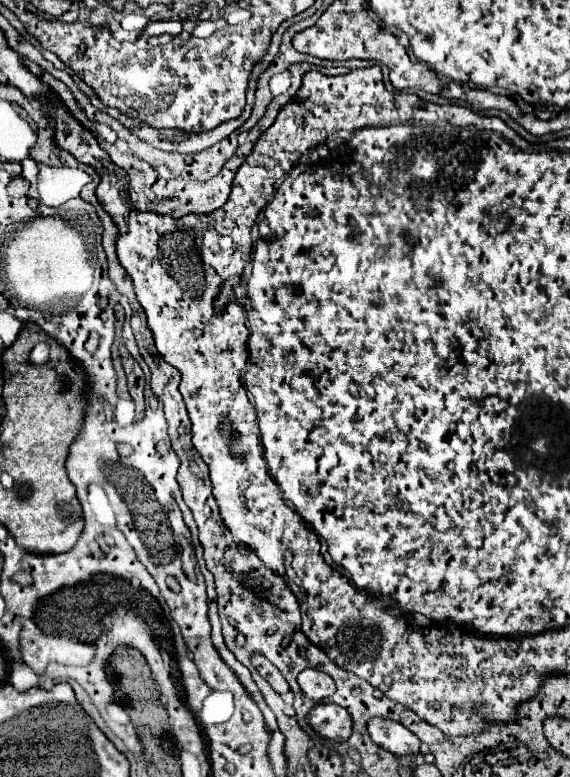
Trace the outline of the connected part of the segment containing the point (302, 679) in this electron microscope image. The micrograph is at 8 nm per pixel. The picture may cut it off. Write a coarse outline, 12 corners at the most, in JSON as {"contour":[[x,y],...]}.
{"contour":[[305,669],[297,681],[315,703],[335,693],[333,679],[323,671]]}

